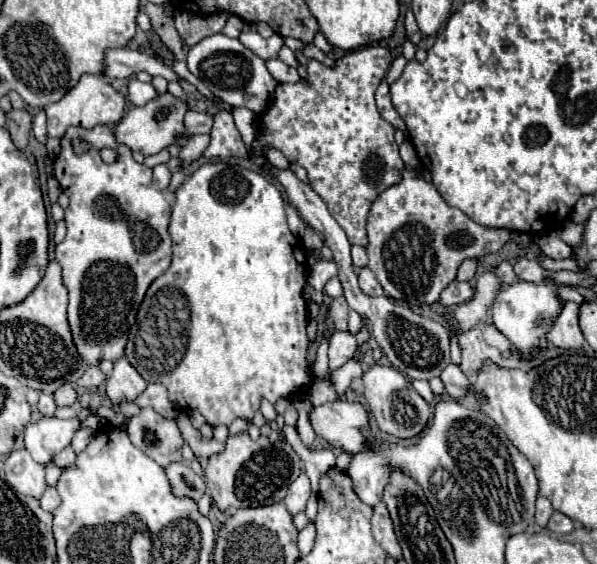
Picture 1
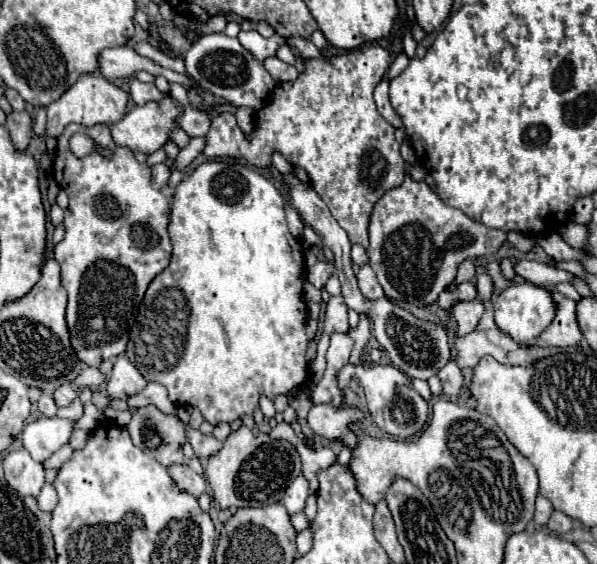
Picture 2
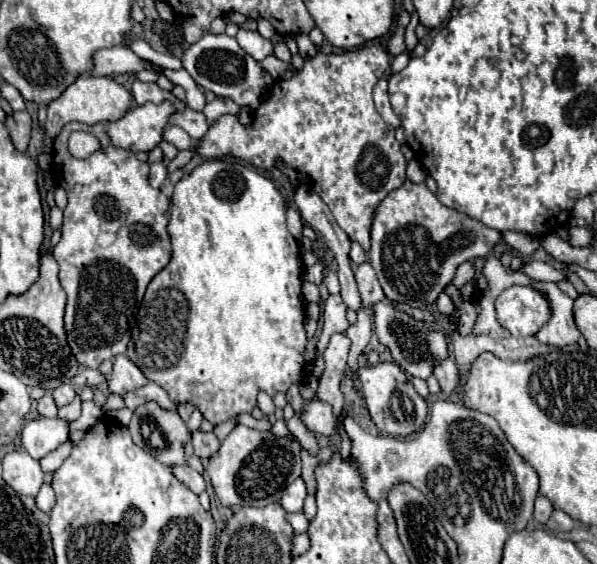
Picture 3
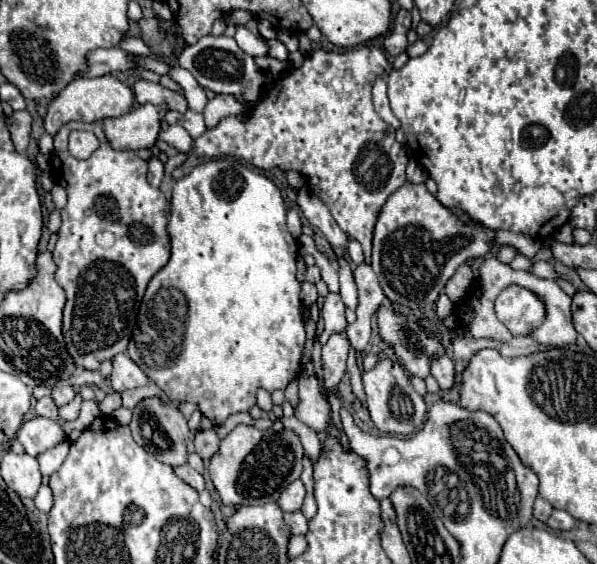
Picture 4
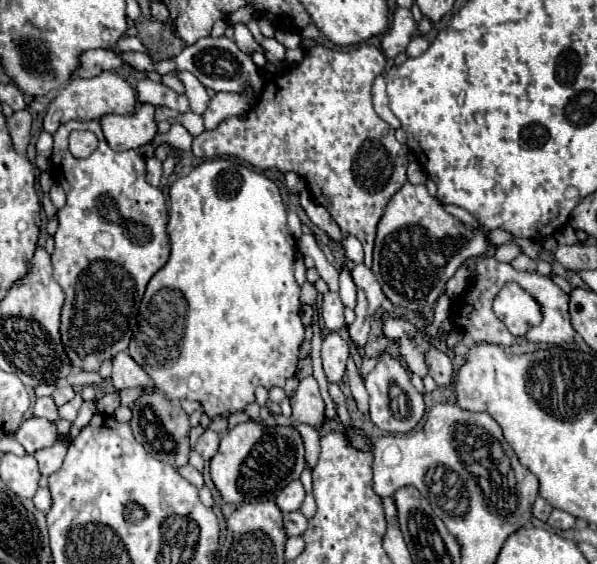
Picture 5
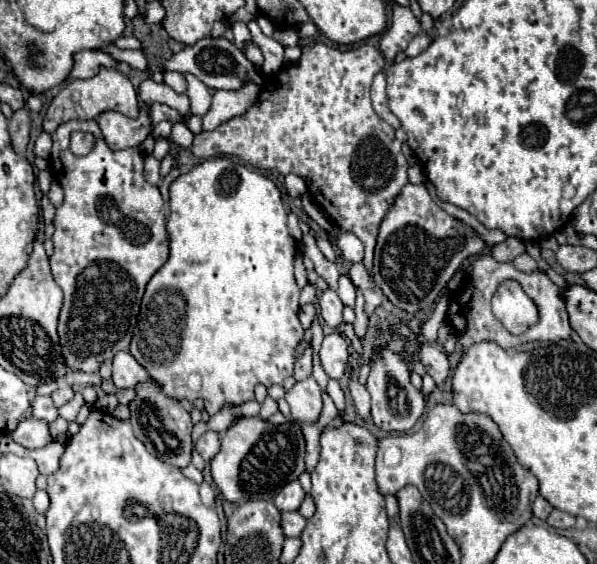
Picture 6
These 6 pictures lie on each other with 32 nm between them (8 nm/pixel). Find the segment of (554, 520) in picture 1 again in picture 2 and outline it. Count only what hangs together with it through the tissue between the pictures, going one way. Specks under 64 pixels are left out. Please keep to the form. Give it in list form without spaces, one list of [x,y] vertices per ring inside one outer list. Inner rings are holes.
[[[554,512],[546,524],[556,534],[566,534],[572,530],[572,520],[564,512]]]

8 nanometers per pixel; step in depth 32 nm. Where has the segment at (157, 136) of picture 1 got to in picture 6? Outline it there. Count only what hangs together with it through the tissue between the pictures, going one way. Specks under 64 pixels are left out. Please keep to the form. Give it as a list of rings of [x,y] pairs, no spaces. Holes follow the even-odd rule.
[[[142,106],[138,118],[128,118],[120,112],[104,112],[98,116],[98,124],[112,150],[136,148],[152,134],[150,106]]]

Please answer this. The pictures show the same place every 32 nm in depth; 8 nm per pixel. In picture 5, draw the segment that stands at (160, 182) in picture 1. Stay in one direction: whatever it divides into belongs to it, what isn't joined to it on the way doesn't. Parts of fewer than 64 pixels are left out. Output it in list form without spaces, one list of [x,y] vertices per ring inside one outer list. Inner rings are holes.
[[[152,156],[146,160],[146,180],[152,184],[152,186],[160,186],[160,178],[162,178],[162,162]]]

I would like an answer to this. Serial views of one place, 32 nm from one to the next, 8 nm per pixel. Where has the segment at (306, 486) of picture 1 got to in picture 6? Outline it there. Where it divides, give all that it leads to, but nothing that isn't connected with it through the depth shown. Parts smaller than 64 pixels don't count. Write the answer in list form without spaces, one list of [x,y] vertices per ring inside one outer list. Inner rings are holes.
[[[292,480],[290,484],[286,484],[278,496],[274,498],[274,504],[282,510],[282,512],[292,512],[298,510],[300,504],[304,500],[304,490],[300,486],[300,480]]]

